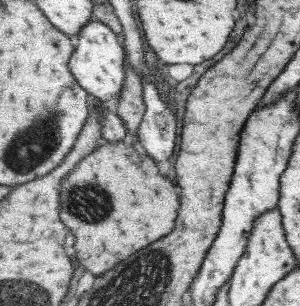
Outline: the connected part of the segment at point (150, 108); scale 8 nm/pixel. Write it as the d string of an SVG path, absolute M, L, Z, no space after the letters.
M139 77L145 111L137 128L138 148L155 161L167 160L175 143L175 114L159 98L150 77Z

